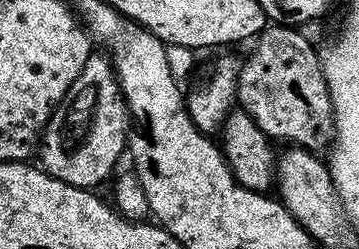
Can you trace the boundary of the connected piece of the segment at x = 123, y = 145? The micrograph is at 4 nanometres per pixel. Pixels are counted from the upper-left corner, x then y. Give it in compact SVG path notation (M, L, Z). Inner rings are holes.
M91 53L80 76L76 76L61 103L54 107L54 113L50 115L46 128L40 135L41 169L56 180L64 180L64 184L72 184L81 190L98 188L98 185L113 172L114 165L127 153L130 122L130 112L126 107L125 96L115 74L113 61L105 53Z

